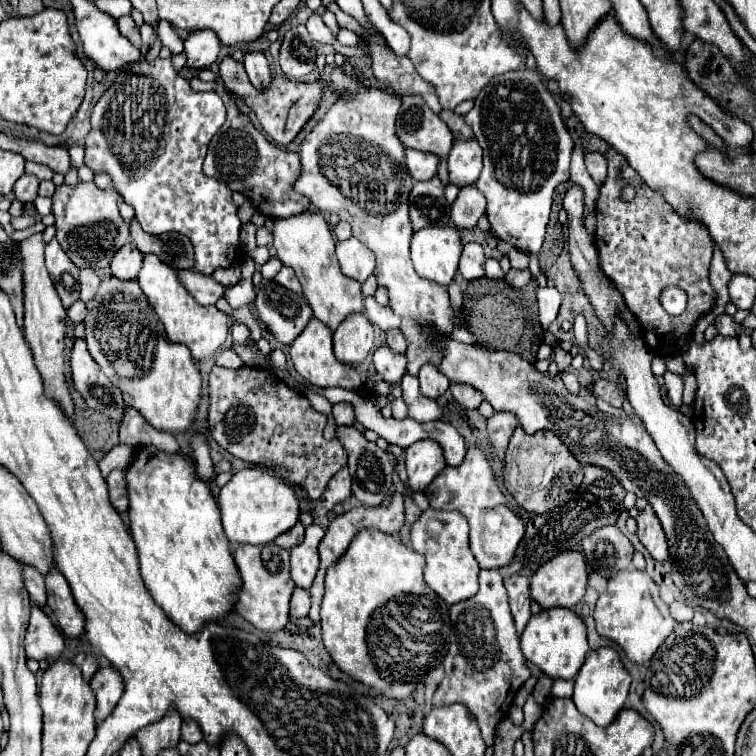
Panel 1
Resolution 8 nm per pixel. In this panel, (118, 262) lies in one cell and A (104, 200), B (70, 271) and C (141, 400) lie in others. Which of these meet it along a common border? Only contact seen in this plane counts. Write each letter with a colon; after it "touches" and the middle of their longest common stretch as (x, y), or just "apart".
A: touches (116, 251)
B: apart
C: touches (122, 279)

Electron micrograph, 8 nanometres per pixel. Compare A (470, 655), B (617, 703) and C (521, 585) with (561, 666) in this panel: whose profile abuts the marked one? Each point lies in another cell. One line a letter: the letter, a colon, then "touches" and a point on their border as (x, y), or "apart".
A: touches (521, 650)
B: touches (582, 665)
C: touches (525, 626)

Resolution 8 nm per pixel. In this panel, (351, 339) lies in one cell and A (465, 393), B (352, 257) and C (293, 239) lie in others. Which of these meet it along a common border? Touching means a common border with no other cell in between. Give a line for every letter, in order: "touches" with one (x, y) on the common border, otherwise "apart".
A: apart
B: apart
C: touches (346, 316)

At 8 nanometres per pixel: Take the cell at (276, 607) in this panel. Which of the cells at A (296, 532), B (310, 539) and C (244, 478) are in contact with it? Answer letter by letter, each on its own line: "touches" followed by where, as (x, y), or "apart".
A: touches (281, 546)
B: touches (290, 569)
C: touches (253, 544)

